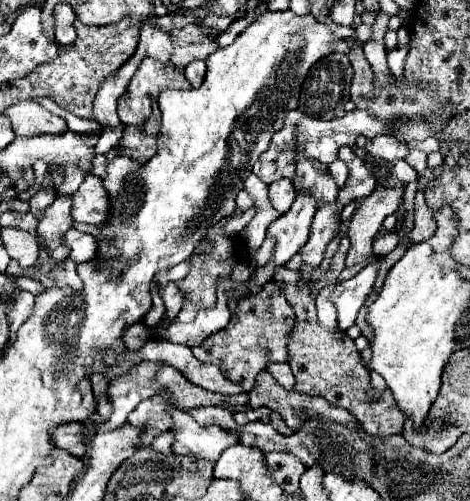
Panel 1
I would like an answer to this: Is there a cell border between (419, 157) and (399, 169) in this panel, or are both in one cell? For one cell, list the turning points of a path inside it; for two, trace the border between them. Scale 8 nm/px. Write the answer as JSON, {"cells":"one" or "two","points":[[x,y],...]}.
{"cells":"two","points":[[406,160],[418,171],[419,175]]}

